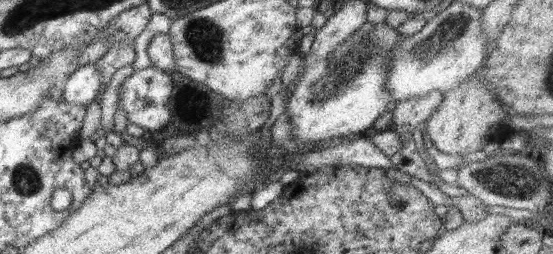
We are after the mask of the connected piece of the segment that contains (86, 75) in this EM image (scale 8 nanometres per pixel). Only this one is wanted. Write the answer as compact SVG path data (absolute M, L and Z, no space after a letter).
M97 64L81 66L69 77L62 97L68 103L88 105L102 89L103 75Z

